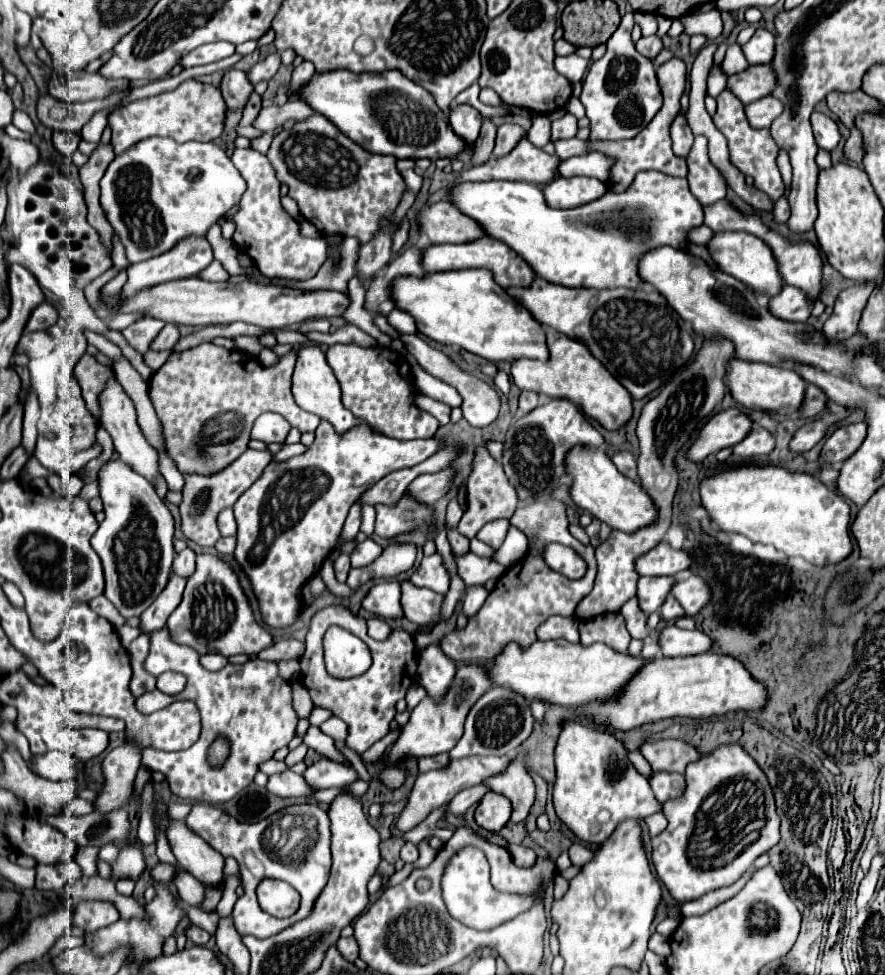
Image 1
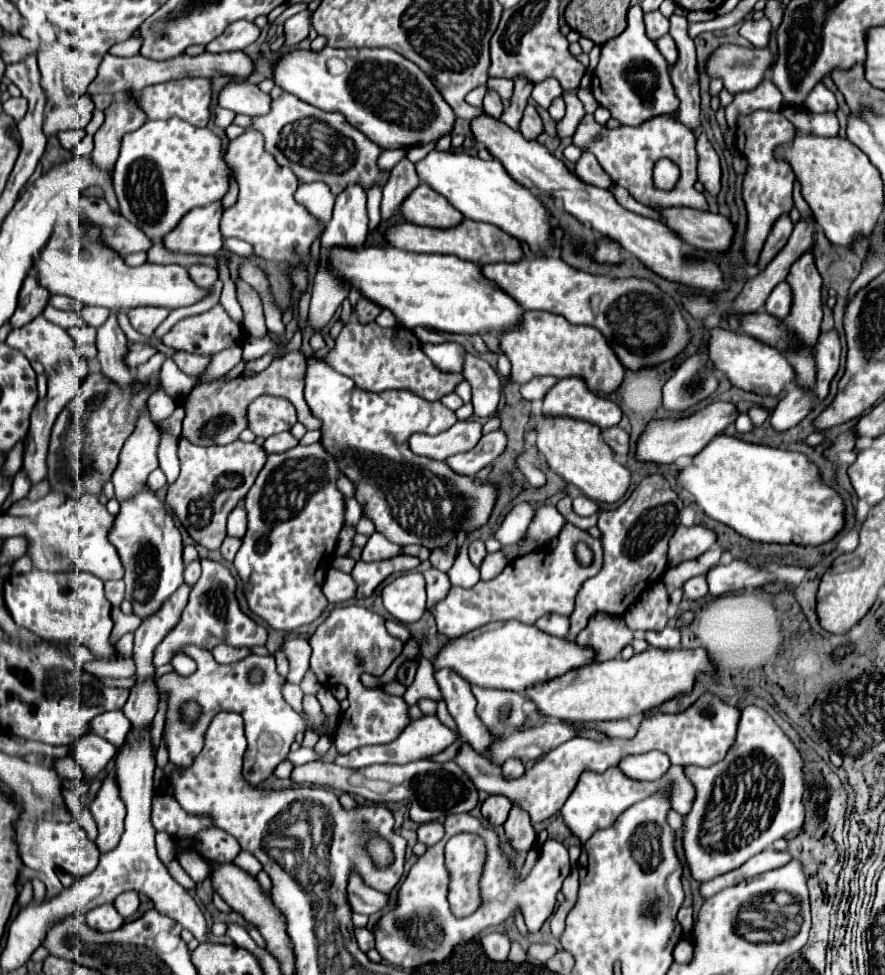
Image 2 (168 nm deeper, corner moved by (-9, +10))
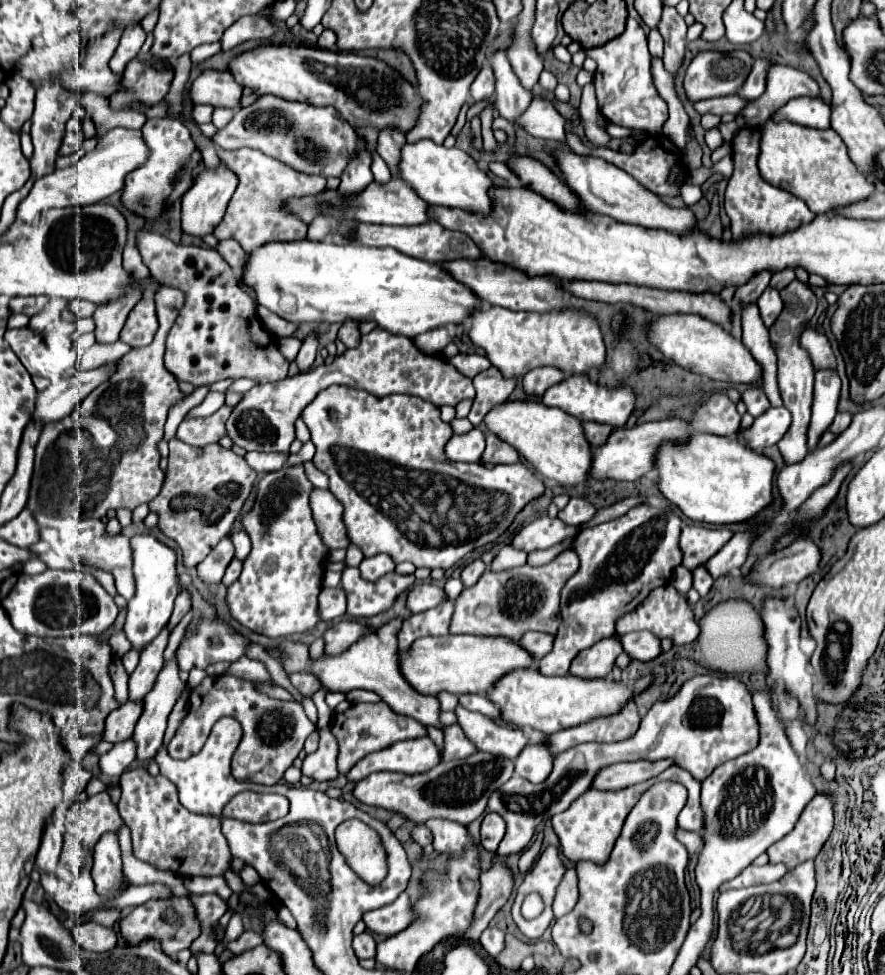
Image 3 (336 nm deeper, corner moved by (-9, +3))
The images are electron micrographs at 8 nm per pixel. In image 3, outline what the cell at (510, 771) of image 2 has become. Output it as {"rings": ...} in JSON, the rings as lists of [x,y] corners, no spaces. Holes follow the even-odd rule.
{"rings":[[[526,745],[522,749],[522,753],[516,757],[514,761],[514,773],[528,779],[528,781],[544,781],[550,775],[552,769],[552,759],[550,753],[546,753],[546,749],[542,749],[542,745]]]}

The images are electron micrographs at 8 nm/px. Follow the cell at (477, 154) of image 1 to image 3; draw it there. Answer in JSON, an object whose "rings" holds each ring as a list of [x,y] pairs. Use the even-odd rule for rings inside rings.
{"rings":[[[484,65],[470,87],[470,97],[480,103],[486,101],[492,93],[494,93],[494,71],[490,65]]]}

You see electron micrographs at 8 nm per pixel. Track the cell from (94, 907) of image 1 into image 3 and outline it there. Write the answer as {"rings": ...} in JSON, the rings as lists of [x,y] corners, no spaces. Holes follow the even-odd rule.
{"rings":[[[88,921],[82,925],[76,925],[72,929],[74,939],[78,945],[84,945],[84,949],[90,951],[106,951],[116,945],[116,931],[112,927],[104,927],[100,923]]]}

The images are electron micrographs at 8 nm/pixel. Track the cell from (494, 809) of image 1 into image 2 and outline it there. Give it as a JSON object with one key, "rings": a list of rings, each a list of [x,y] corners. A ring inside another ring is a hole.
{"rings":[[[488,796],[482,802],[482,816],[492,824],[492,826],[502,826],[508,818],[510,812],[510,802],[504,796]]]}

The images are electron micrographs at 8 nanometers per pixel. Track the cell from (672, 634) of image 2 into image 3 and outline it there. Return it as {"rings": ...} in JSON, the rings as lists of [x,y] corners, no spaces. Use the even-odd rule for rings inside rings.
{"rings":[[[634,631],[620,635],[622,637],[622,647],[632,659],[640,661],[654,661],[658,655],[662,655],[660,639],[654,633],[648,631]]]}

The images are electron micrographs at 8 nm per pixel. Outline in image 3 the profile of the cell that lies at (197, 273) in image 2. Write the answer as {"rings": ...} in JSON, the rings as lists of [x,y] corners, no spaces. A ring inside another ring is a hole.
{"rings":[[[162,287],[158,291],[156,301],[156,313],[160,327],[156,331],[156,337],[150,345],[132,349],[128,355],[118,359],[118,371],[112,375],[110,381],[102,383],[98,389],[94,389],[88,397],[84,397],[78,403],[78,409],[74,409],[68,417],[48,423],[42,431],[42,439],[38,441],[36,449],[36,463],[34,463],[34,481],[32,491],[28,499],[28,507],[34,515],[40,513],[40,509],[48,515],[62,515],[70,509],[78,509],[82,517],[106,517],[108,509],[128,507],[134,509],[140,503],[152,501],[160,489],[162,489],[162,469],[160,469],[160,455],[156,449],[158,439],[162,437],[162,429],[168,417],[168,407],[182,397],[176,377],[166,371],[164,367],[164,347],[168,331],[172,329],[174,321],[178,319],[180,309],[186,303],[186,295],[180,289]]]}

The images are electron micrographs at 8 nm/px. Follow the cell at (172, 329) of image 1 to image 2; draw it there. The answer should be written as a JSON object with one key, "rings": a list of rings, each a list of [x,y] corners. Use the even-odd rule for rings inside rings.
{"rings":[[[128,344],[128,352],[124,356],[124,364],[128,368],[138,368],[140,364],[144,364],[146,360],[150,360],[150,356],[154,356],[156,350],[148,344]]]}

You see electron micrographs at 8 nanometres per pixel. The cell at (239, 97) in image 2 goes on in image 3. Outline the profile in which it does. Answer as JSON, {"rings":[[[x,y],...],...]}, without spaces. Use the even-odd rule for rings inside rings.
{"rings":[[[204,71],[190,85],[190,97],[194,103],[224,107],[224,109],[240,109],[242,85],[228,71]]]}

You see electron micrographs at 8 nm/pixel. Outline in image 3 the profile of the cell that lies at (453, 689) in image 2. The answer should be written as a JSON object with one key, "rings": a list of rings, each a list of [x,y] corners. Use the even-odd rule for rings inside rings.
{"rings":[[[456,707],[458,725],[462,727],[464,735],[474,743],[476,751],[490,753],[494,757],[516,759],[518,753],[528,745],[528,737],[522,729],[512,729],[508,725],[490,723],[488,717],[482,713],[466,711],[464,707]]]}

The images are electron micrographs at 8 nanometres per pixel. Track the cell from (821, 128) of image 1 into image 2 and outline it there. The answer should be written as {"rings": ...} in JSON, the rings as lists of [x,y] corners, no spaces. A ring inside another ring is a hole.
{"rings":[[[820,82],[808,96],[806,96],[806,106],[814,112],[826,112],[826,110],[836,110],[836,98],[834,94]]]}

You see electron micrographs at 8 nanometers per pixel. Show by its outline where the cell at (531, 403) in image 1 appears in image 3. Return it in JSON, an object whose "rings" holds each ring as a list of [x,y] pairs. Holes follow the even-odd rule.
{"rings":[[[532,369],[530,373],[526,373],[526,377],[522,379],[524,385],[524,393],[528,397],[542,397],[546,393],[548,387],[560,383],[566,375],[562,371],[556,369]]]}

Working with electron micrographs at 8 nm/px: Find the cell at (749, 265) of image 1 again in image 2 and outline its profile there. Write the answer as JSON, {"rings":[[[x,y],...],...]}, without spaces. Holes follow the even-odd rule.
{"rings":[[[656,208],[656,212],[662,214],[664,224],[690,248],[722,254],[732,242],[734,226],[726,216],[690,208]]]}

